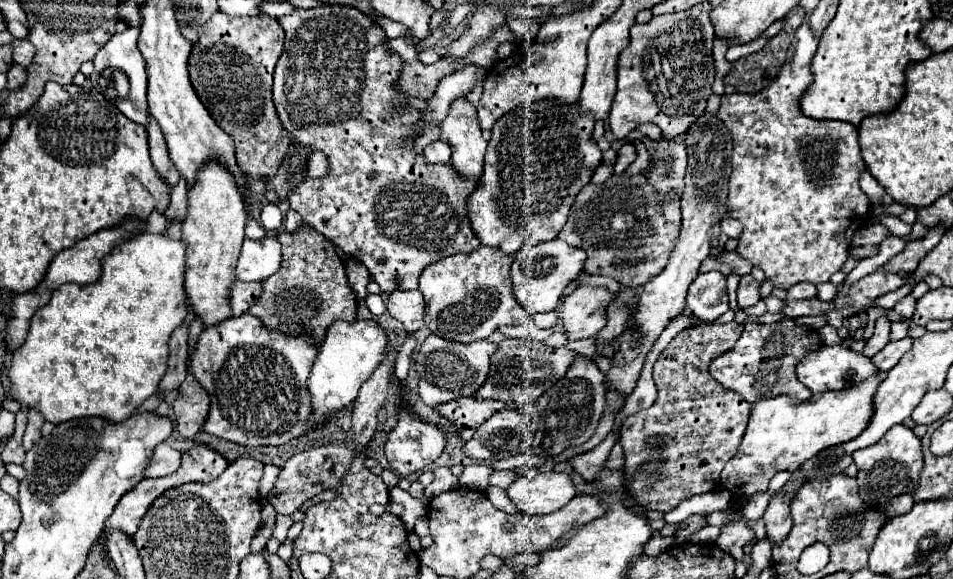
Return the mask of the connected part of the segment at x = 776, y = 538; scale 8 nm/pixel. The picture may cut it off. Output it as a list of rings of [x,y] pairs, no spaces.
[[[775,493],[765,515],[765,529],[767,529],[767,539],[771,545],[781,545],[789,531],[791,531],[791,517],[789,517],[789,501],[785,493]]]

